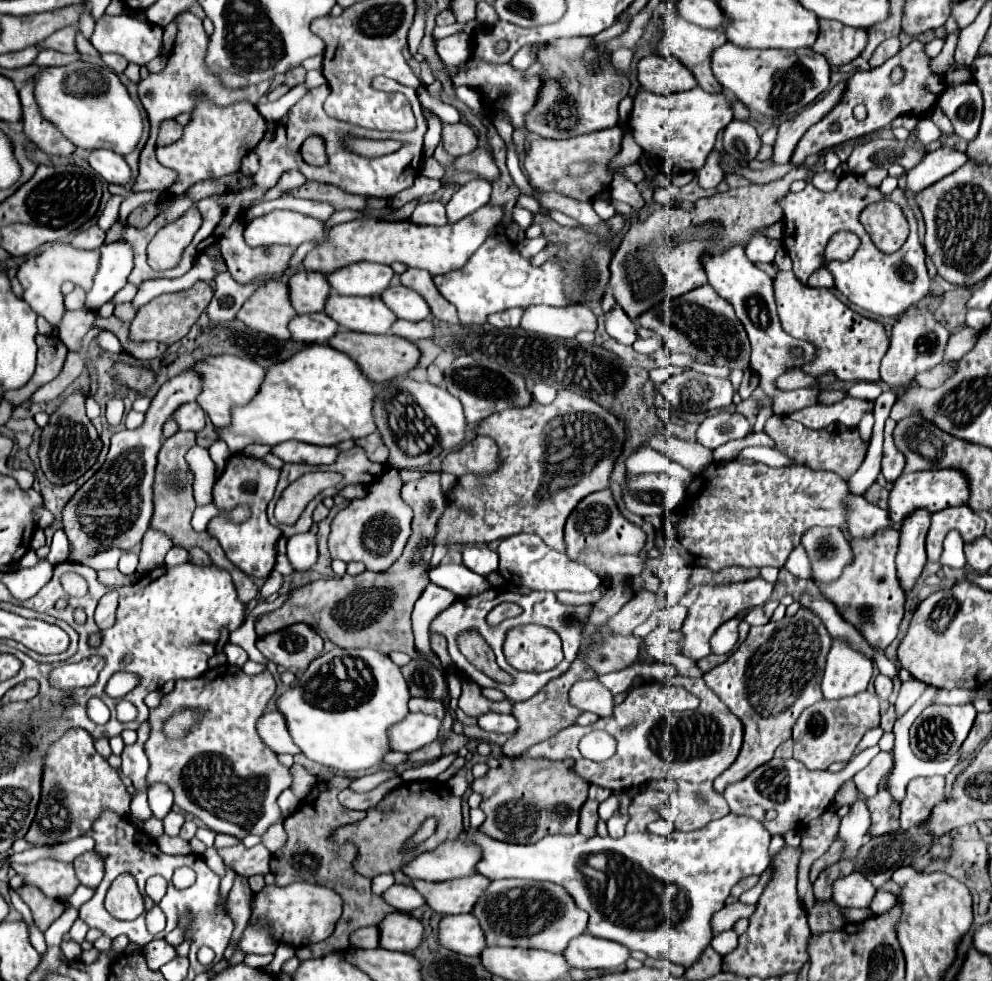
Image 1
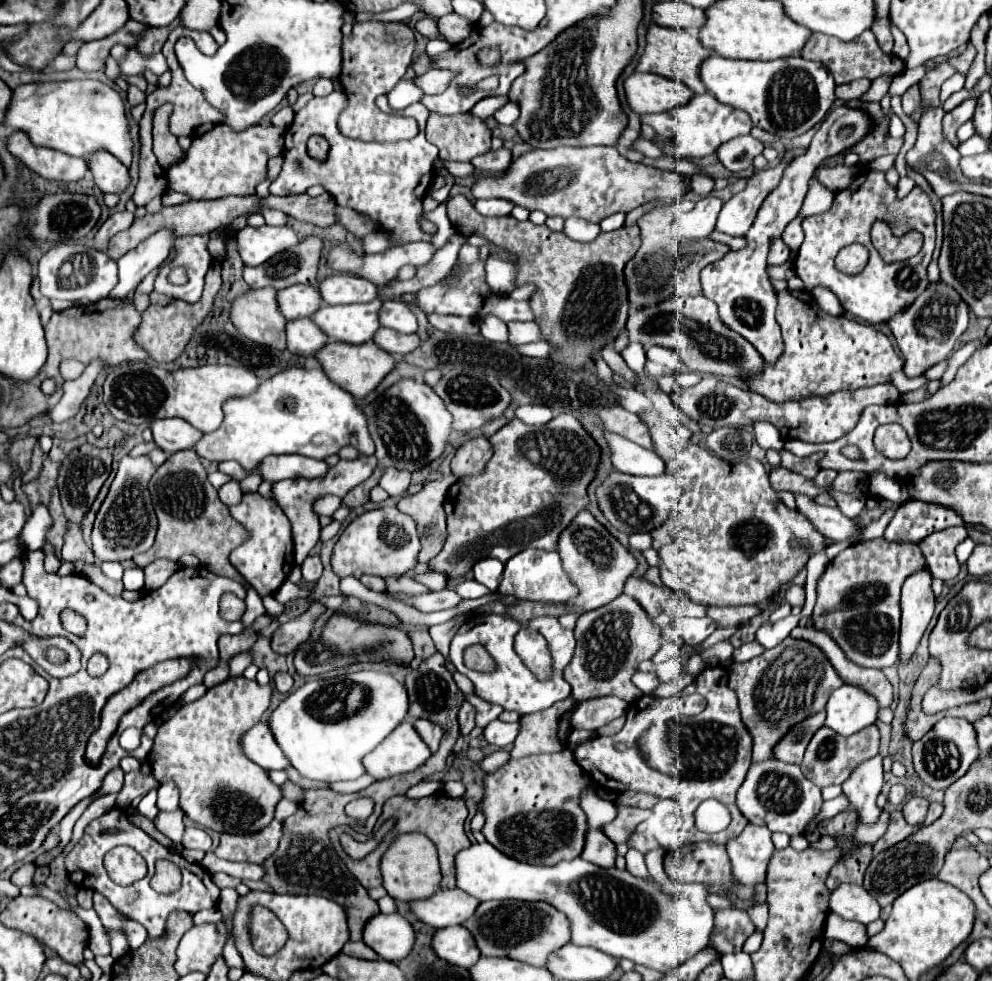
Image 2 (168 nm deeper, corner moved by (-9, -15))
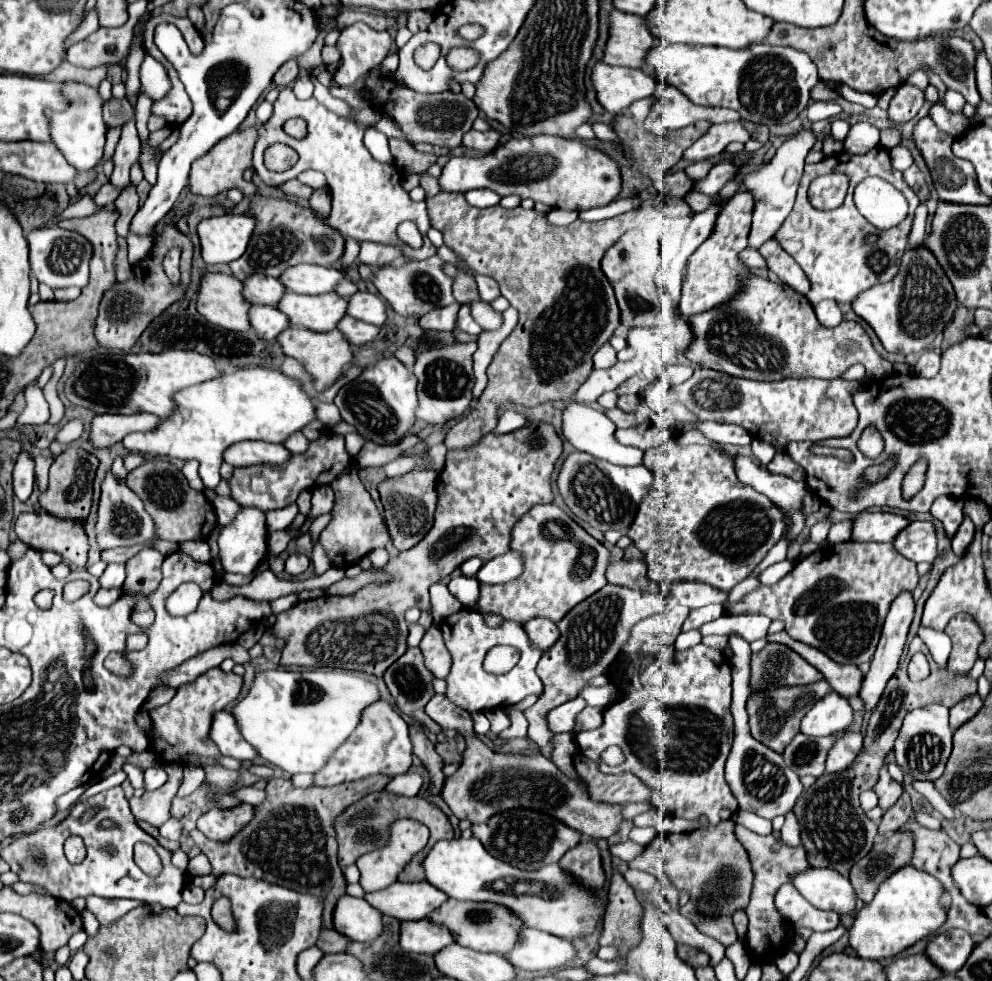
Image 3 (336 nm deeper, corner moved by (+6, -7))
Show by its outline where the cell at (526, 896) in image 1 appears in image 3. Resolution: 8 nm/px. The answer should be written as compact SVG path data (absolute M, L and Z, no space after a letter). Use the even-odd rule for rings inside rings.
M448 899L436 911L432 911L426 919L430 919L432 923L446 925L448 931L452 933L454 941L460 943L462 947L468 947L474 951L484 951L484 953L498 953L498 955L504 955L514 947L514 943L518 939L518 931L522 927L520 919L516 919L516 915L512 915L506 907L500 907L496 903L486 903L486 901L476 903L476 901Z

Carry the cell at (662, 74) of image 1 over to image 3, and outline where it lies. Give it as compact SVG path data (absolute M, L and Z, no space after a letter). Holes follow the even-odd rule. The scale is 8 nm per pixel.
M596 63L592 67L592 85L596 91L596 101L608 113L622 113L634 101L654 95L656 79L640 69L612 67L606 63Z

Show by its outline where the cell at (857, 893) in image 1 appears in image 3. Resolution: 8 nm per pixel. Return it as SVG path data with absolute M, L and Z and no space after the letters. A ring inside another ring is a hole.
M808 867L800 875L796 875L792 885L806 901L810 901L818 909L834 911L838 915L854 911L856 895L850 881L838 871L832 871L828 867Z

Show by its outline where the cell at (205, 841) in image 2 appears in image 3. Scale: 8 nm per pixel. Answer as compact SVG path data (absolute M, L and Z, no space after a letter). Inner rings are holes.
M168 819L162 827L160 827L160 835L162 837L166 837L166 839L174 839L174 841L178 841L180 839L180 835L182 835L182 823L178 821L178 819Z

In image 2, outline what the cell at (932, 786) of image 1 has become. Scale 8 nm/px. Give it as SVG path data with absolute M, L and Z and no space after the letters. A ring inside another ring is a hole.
M913 797L903 805L903 815L905 821L913 827L923 827L925 825L925 817L929 811L929 801L923 797Z

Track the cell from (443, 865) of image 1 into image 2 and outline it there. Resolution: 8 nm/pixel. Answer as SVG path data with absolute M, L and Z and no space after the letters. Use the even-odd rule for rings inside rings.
M407 833L407 835L401 835L393 841L393 845L383 855L381 873L383 873L383 887L387 889L387 893L393 899L399 899L399 901L429 899L437 891L441 891L443 875L439 869L437 851L431 845L431 841L419 833Z

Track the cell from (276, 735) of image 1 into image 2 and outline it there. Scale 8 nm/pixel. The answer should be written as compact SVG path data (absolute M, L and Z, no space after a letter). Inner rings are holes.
M257 723L255 727L251 727L251 731L247 731L247 735L243 737L243 749L251 761L259 763L267 771L291 767L287 755L275 741L273 731L267 723Z

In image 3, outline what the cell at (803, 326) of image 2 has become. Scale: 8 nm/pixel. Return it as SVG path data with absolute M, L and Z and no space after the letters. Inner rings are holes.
M746 273L742 279L744 289L730 301L688 317L690 329L692 329L692 343L684 351L686 359L716 369L734 377L746 377L756 381L780 381L786 377L816 377L816 379L836 379L840 377L850 365L862 363L866 367L866 373L870 379L880 379L888 373L892 373L892 363L882 359L874 347L870 337L864 333L864 329L856 321L842 321L834 329L826 329L818 323L816 313L808 299L800 293L796 293L792 287L784 283L772 283L768 279L756 277L754 273Z

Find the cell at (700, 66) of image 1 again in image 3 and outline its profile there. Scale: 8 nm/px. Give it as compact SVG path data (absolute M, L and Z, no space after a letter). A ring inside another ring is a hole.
M612 9L608 13L608 41L602 61L606 65L644 69L644 55L654 47L654 41L656 37L646 31L642 17Z

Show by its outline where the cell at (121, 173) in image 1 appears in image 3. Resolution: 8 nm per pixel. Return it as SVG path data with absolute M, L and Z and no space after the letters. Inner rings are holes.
M64 81L62 95L68 99L68 105L64 111L52 111L48 109L48 123L50 123L50 135L52 143L60 149L60 153L66 157L66 161L76 167L78 171L92 169L104 151L104 139L106 139L106 123L102 119L102 97L96 87L90 87L80 81Z

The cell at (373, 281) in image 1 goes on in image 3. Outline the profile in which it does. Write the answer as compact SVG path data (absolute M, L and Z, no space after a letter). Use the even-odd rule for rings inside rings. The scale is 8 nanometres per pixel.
M294 265L278 277L286 291L304 293L304 295L318 295L330 293L338 281L342 281L342 273L338 269L328 269L320 265Z

